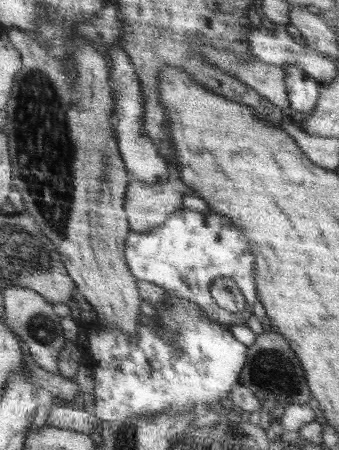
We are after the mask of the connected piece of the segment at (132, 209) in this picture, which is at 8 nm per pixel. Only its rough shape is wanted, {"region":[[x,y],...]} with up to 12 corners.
{"region":[[179,177],[130,181],[124,211],[131,231],[160,227],[191,194]]}

